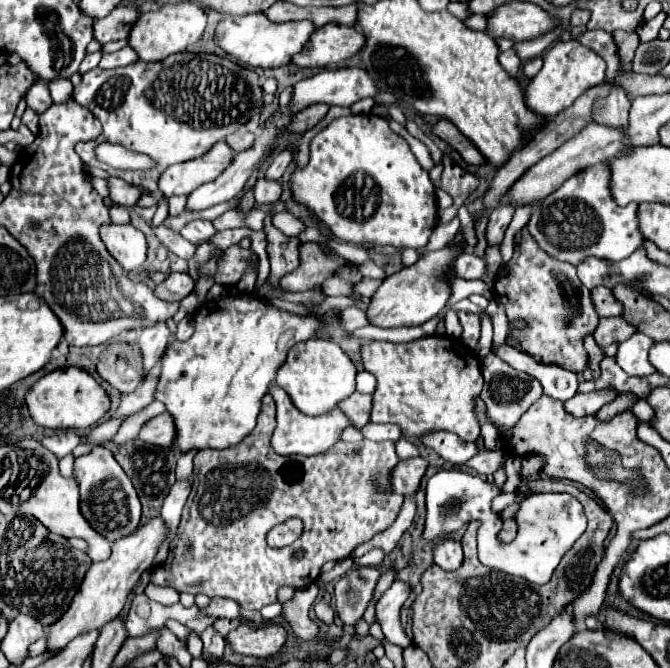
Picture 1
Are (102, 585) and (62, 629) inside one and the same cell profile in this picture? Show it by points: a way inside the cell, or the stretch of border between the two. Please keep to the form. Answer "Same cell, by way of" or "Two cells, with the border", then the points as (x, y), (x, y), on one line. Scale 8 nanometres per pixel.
Same cell, by way of (82, 610)

